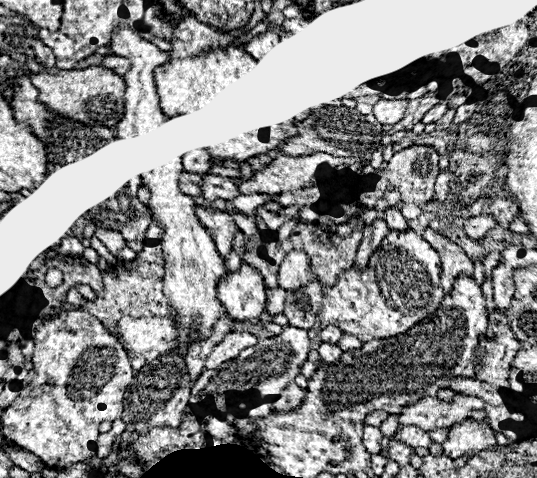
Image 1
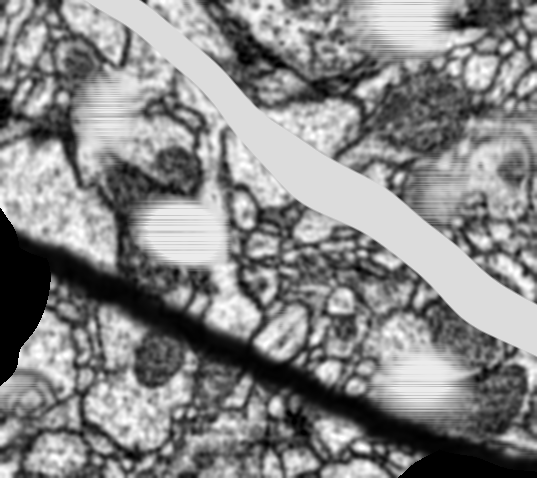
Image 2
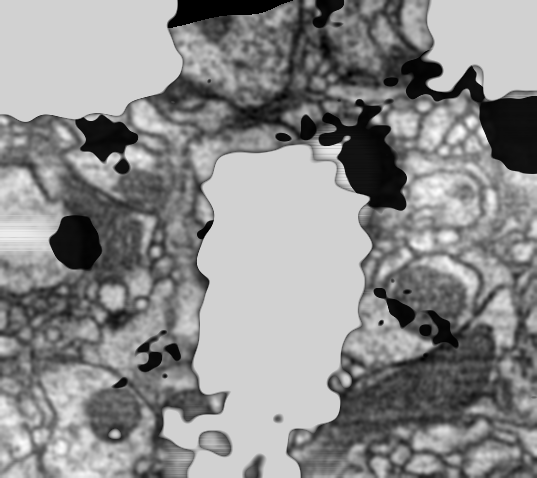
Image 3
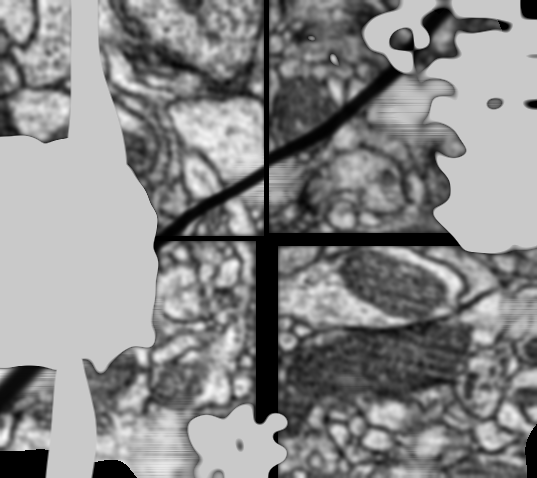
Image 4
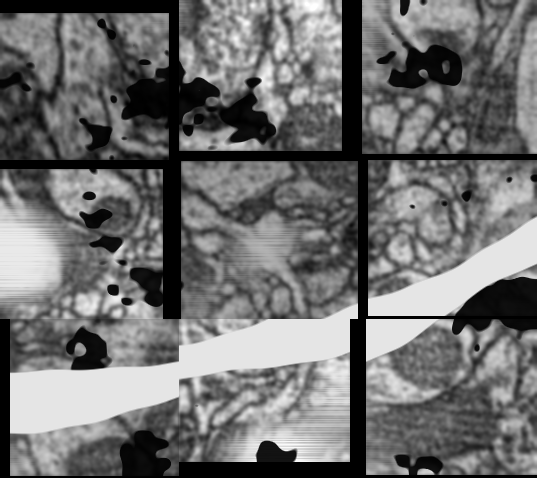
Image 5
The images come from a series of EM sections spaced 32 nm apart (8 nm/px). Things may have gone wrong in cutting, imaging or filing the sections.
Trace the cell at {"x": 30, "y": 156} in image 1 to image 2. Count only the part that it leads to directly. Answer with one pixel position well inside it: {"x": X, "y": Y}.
{"x": 28, "y": 212}

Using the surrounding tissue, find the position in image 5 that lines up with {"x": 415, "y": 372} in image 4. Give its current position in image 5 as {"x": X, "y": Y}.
{"x": 452, "y": 439}

